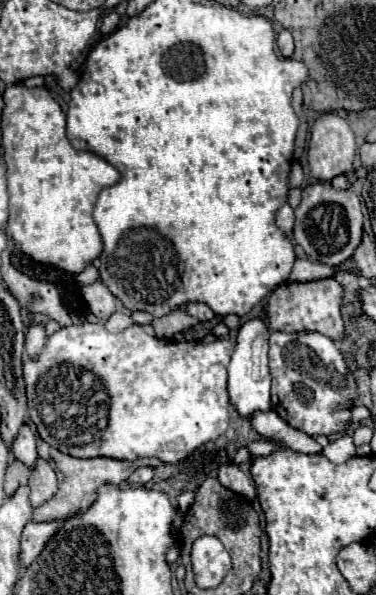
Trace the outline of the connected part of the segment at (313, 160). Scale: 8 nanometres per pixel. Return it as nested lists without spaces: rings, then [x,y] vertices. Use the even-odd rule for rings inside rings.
[[[322,114],[312,126],[308,146],[310,174],[320,182],[330,182],[340,174],[350,174],[354,154],[356,142],[348,122],[336,114]]]

